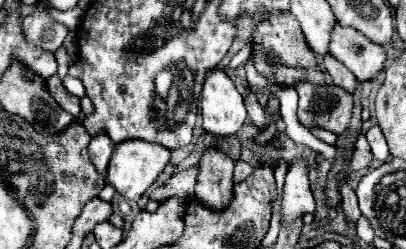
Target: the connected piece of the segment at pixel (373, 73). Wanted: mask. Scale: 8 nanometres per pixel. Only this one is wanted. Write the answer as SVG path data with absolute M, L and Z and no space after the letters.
M337 22L331 32L329 52L339 62L343 62L361 82L377 78L383 70L385 50L361 36L361 32L357 32L355 28L345 28Z

